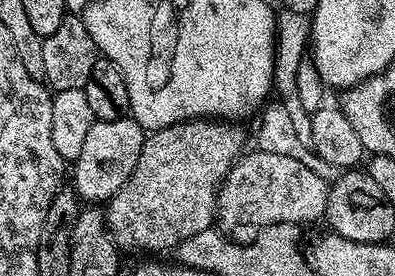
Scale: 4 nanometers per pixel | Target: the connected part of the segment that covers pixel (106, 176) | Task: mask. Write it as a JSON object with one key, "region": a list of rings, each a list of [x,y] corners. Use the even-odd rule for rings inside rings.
{"region":[[[129,116],[106,122],[94,121],[91,132],[87,132],[83,152],[79,152],[77,161],[71,166],[71,186],[76,190],[78,199],[85,204],[108,203],[115,192],[127,184],[127,176],[135,172],[135,164],[139,164],[139,152],[143,152],[146,137],[146,131]]]}

